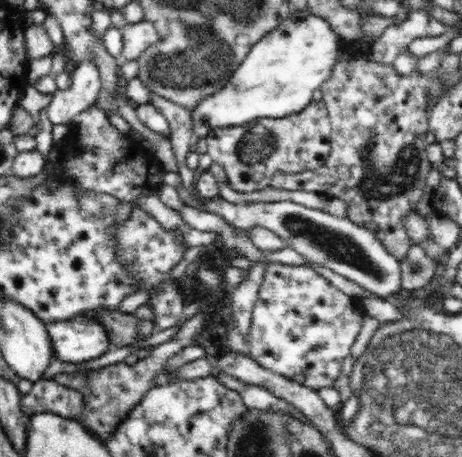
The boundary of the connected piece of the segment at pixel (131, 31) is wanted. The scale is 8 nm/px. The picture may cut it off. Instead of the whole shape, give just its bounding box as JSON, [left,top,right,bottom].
[120,20,161,61]

